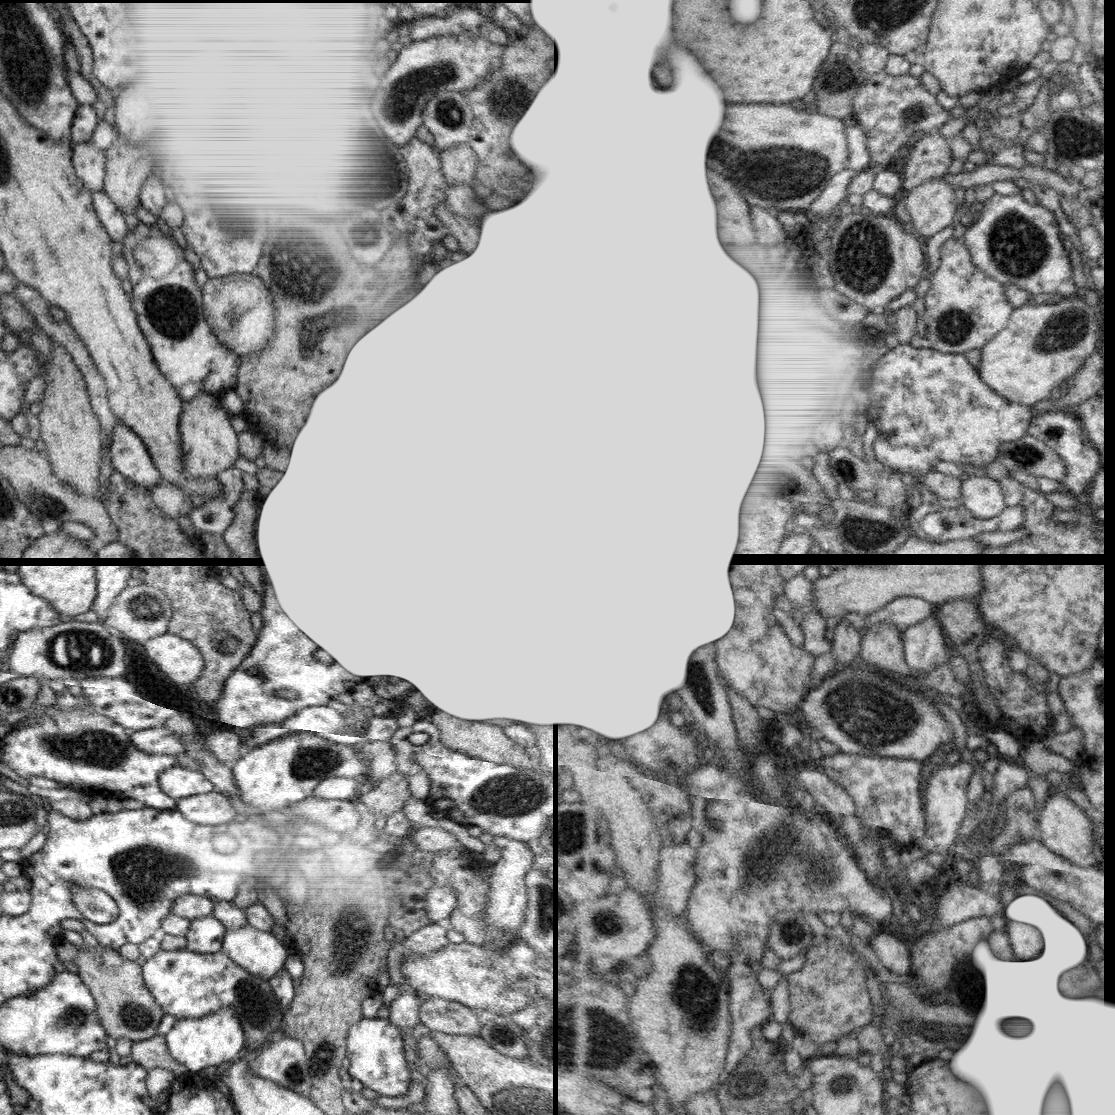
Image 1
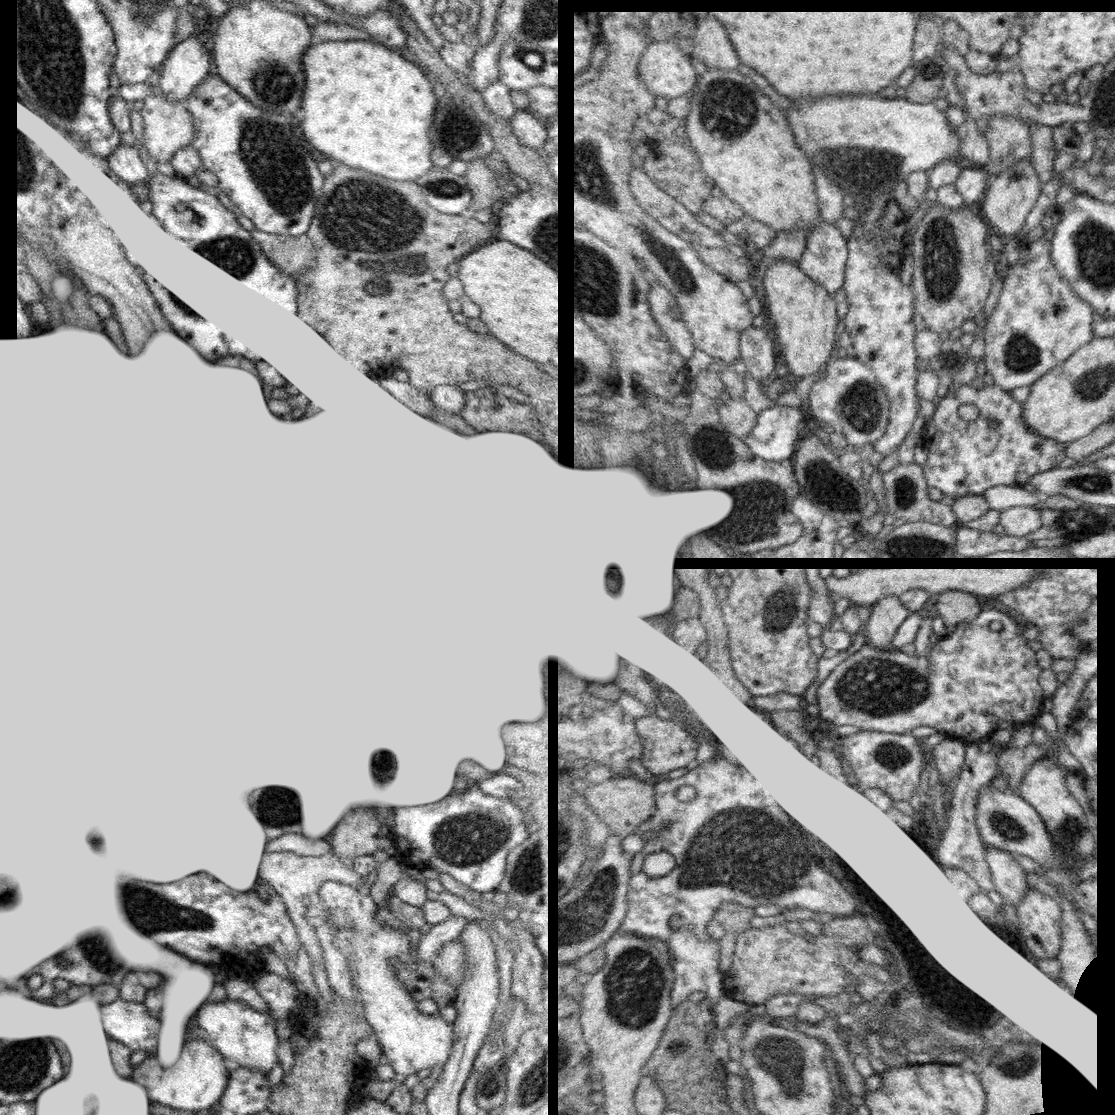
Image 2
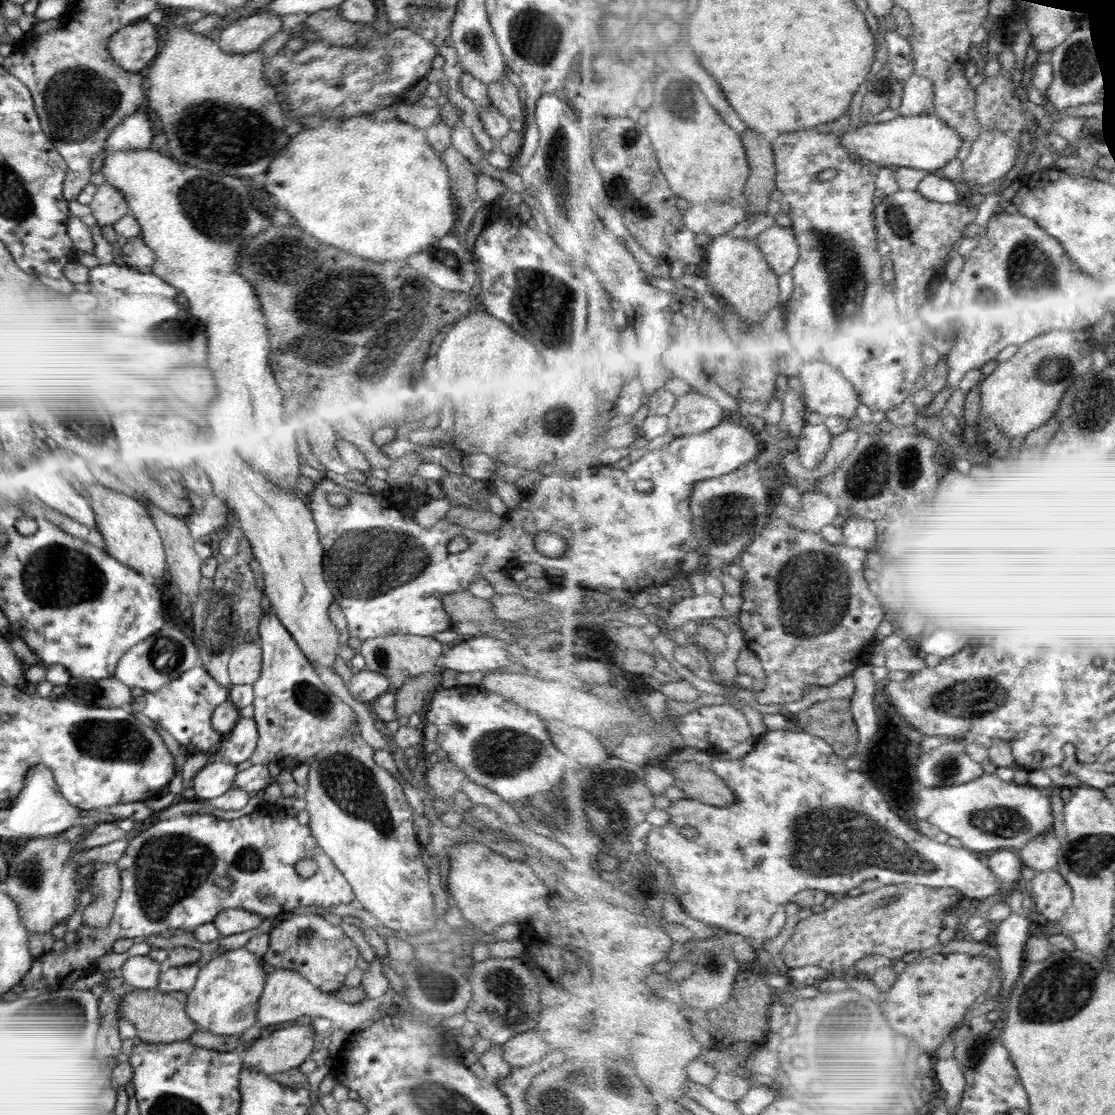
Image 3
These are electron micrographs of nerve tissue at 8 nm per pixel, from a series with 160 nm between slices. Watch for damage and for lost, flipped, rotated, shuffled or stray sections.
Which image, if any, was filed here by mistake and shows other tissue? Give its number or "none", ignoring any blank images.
none

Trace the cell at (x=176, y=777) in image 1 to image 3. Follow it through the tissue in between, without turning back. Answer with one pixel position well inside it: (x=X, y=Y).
(x=208, y=782)

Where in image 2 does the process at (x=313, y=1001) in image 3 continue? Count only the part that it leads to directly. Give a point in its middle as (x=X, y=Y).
(x=241, y=1036)

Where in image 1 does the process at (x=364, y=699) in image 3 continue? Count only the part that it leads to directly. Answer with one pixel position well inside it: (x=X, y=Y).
(x=315, y=723)

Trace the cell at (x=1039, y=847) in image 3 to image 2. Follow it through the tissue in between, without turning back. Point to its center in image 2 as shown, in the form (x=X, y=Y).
(x=1011, y=881)

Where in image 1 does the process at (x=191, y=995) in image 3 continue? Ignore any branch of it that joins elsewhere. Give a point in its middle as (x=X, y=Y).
(x=202, y=1046)

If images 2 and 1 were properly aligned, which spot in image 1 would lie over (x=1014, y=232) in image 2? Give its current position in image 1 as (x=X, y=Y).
(x=937, y=220)

